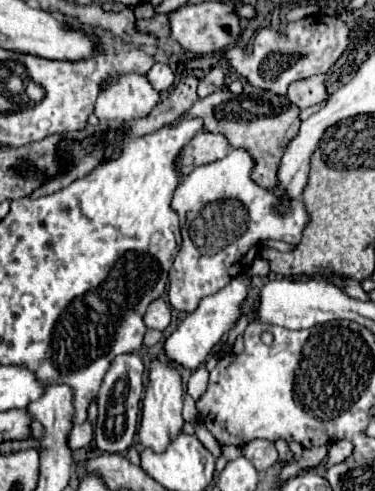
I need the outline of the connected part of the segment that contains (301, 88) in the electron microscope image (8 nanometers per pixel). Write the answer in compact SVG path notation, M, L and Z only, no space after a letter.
M323 74L311 76L311 78L305 78L305 80L291 84L287 98L299 108L321 104L323 100L329 98L329 92L327 92L327 86L325 86L325 76Z

